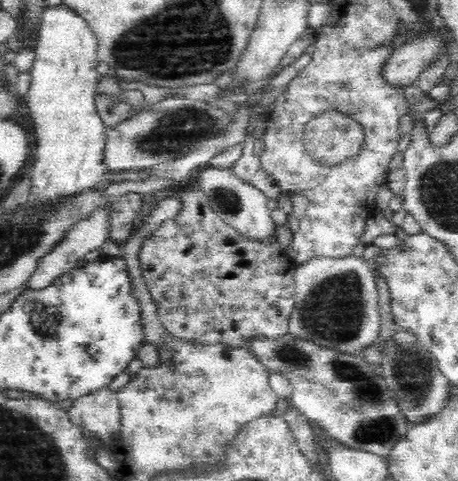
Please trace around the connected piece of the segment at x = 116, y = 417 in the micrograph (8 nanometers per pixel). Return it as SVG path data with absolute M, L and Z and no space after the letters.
M108 385L74 399L68 412L77 427L98 436L104 444L110 444L112 434L121 427L119 400Z

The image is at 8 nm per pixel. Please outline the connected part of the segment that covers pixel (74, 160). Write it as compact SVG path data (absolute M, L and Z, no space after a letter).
M62 4L58 6L47 6L47 8L42 11L42 16L40 16L40 28L38 29L37 41L38 43L35 45L35 62L30 70L31 83L29 84L28 98L24 100L26 106L28 106L28 112L32 112L30 118L32 118L32 130L34 130L34 142L36 142L36 162L31 162L29 174L32 182L29 198L30 200L38 200L40 203L42 201L44 201L44 203L52 201L53 203L54 200L75 195L82 189L93 187L98 183L106 184L106 182L108 182L108 174L111 174L113 178L117 178L115 181L118 182L118 178L122 177L122 173L110 171L102 164L101 154L104 146L104 132L106 132L106 127L102 125L100 117L95 113L94 104L94 93L96 92L97 84L101 77L97 72L99 62L96 50L98 49L92 32L87 28L86 21Z

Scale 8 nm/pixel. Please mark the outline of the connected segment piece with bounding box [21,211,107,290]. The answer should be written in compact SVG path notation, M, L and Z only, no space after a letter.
M96 211L90 218L77 222L68 232L62 242L58 243L46 256L43 256L36 265L34 274L28 278L28 282L24 283L23 290L42 290L48 288L58 278L64 274L71 272L79 260L82 260L86 254L90 254L92 250L99 250L106 241L107 231L107 213L104 211Z

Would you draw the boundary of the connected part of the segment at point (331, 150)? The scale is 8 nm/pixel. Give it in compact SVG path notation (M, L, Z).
M337 108L326 109L318 113L303 128L305 151L323 167L332 167L357 155L366 139L365 129L358 120Z

